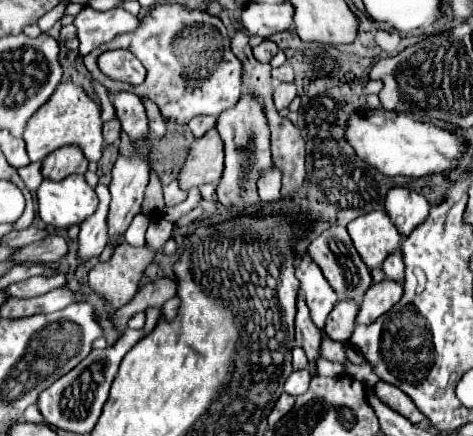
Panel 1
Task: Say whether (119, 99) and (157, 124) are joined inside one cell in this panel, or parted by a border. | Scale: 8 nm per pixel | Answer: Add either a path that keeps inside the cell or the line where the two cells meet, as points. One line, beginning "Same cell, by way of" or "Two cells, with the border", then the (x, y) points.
Two cells, with the border (142, 99), (142, 103), (146, 109), (147, 117), (149, 118), (149, 127), (153, 136)

